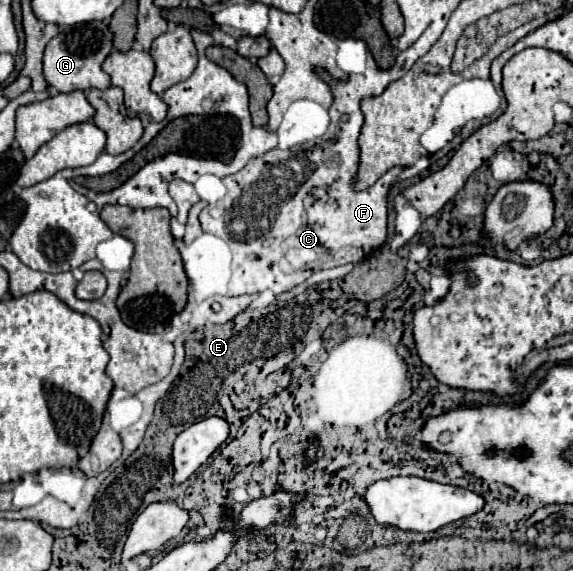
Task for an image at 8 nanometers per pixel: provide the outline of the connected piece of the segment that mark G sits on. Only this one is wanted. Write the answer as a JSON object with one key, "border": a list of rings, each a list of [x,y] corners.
{"border":[[[91,21],[73,25],[63,29],[49,45],[45,47],[43,59],[43,73],[51,87],[61,93],[71,91],[87,91],[87,89],[107,89],[111,85],[111,77],[101,69],[103,61],[113,51],[113,33],[109,29],[109,21]]]}

